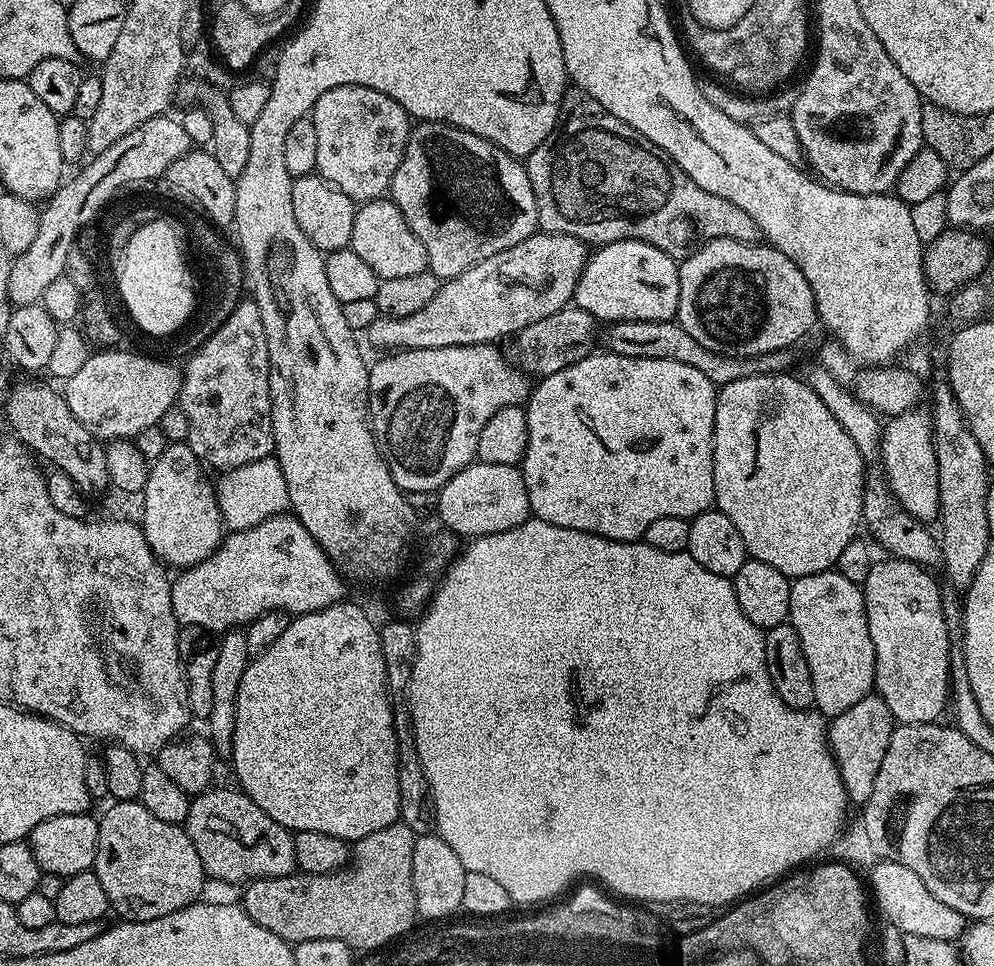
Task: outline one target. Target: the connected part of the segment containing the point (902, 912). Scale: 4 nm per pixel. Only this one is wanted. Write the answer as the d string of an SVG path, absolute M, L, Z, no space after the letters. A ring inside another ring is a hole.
M884 858L872 868L872 884L870 880L870 896L884 916L893 924L896 932L918 934L922 938L938 938L939 940L959 941L966 931L966 917L946 902L938 902L930 890L926 890L926 882L910 870L910 866L901 864L895 858Z

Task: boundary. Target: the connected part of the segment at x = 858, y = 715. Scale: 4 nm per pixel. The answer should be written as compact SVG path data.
M878 694L862 698L862 702L850 706L850 710L842 710L842 714L828 720L828 748L836 759L846 794L853 805L864 805L874 791L874 777L878 774L878 766L882 766L886 746L890 746L893 727L890 706L886 706Z

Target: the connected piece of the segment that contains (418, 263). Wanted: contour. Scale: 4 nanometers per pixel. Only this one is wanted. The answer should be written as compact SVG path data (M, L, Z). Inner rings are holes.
M390 198L365 200L357 207L350 246L354 254L366 261L370 270L374 270L374 274L378 274L381 280L428 271L426 246L418 242L418 234L410 230L410 222L402 218L402 210L398 210L398 206Z

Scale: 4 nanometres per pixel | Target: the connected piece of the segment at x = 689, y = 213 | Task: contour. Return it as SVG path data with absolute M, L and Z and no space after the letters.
M575 86L569 87L565 91L560 103L558 122L554 126L554 130L550 130L546 142L542 142L542 146L538 146L538 150L534 150L527 156L526 167L530 186L534 186L534 198L538 202L539 227L545 232L557 232L558 234L573 236L583 240L589 246L599 246L619 240L641 240L650 246L658 246L658 250L662 250L667 256L683 258L697 246L707 244L710 240L730 238L734 242L754 244L761 239L760 227L754 222L754 218L750 218L750 214L746 214L746 210L734 206L734 202L730 202L726 198L718 198L718 194L710 194L710 190L702 190L702 186L695 184L684 173L683 167L675 164L662 149L656 148L654 142L650 142L650 138L642 138L642 134L638 134L638 130L634 130L630 126L626 126L626 122L614 118L614 114L610 114L602 106L598 106L598 102L594 102L594 98L590 98L590 94L586 94L582 89Z

